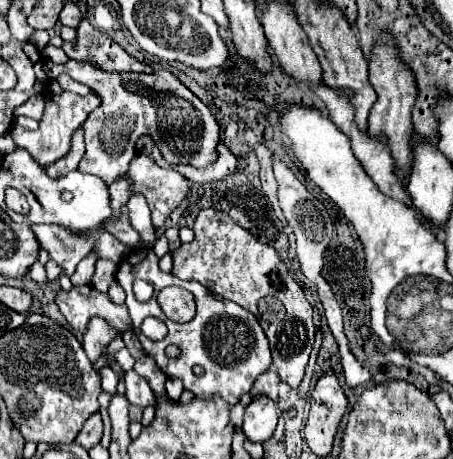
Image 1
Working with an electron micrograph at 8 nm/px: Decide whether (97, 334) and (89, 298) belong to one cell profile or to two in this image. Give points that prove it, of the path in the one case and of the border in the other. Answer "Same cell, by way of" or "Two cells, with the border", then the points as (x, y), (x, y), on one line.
Two cells, with the border (84, 334), (88, 330), (89, 322), (94, 317), (105, 319), (111, 325), (111, 328), (114, 328), (117, 332), (120, 332), (121, 334)

